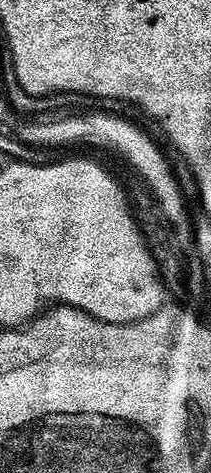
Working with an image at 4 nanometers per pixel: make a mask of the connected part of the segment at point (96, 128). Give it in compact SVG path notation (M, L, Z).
M78 113L75 115L78 115L75 119L51 118L49 121L23 122L26 139L70 139L70 135L106 135L106 139L114 139L114 143L118 143L118 147L126 147L126 151L130 151L129 166L133 170L136 169L135 172L139 176L150 175L150 181L145 186L158 198L157 206L160 211L170 211L170 219L174 219L174 223L182 223L182 214L187 212L187 208L184 206L182 194L178 190L177 181L171 171L171 164L162 156L161 149L136 124L129 123L129 118L103 113Z

